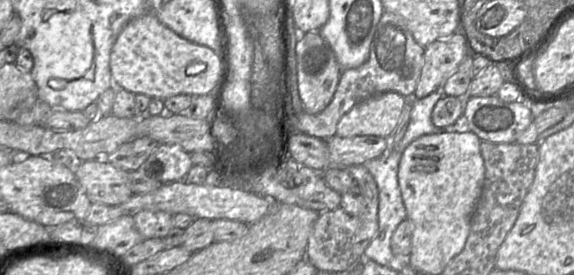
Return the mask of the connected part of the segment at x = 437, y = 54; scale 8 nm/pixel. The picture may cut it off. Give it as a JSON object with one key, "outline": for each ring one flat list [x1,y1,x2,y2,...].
{"outline":[[461,32,427,45,415,97,421,99,440,89,468,53,467,39]]}

